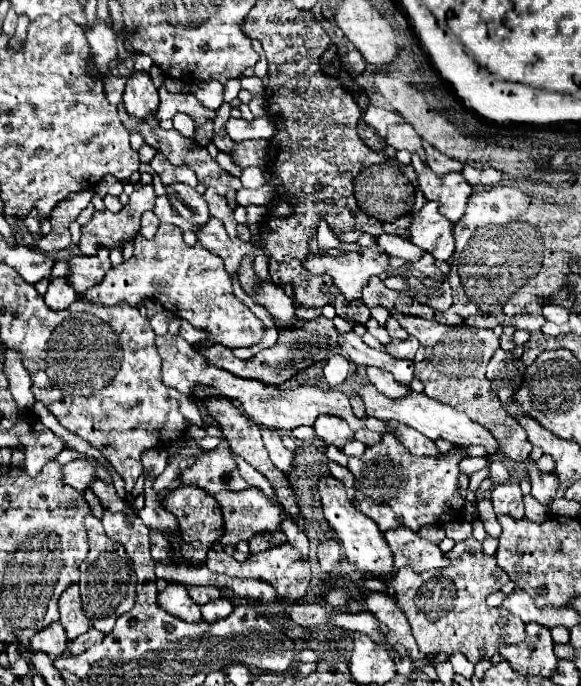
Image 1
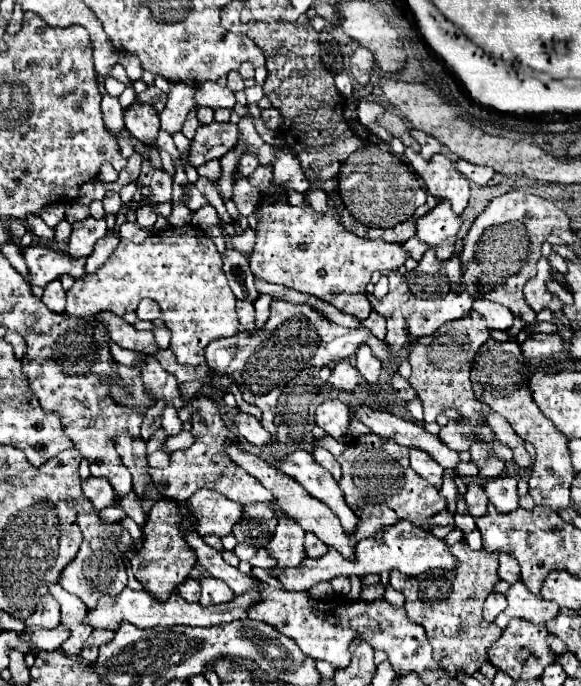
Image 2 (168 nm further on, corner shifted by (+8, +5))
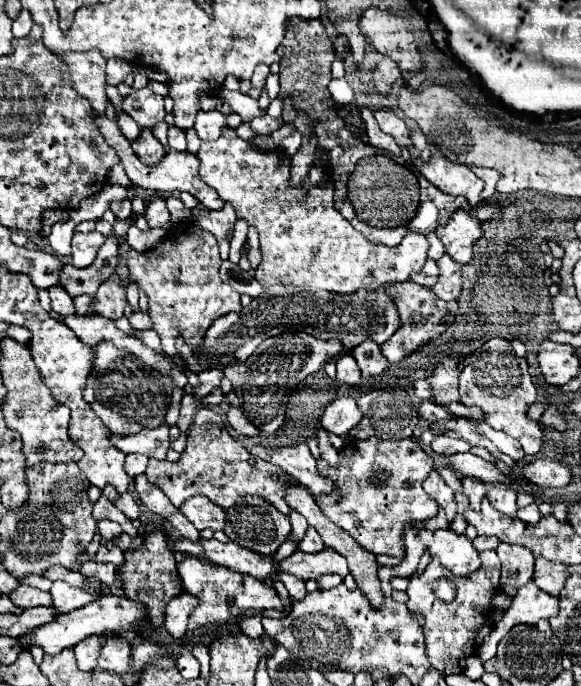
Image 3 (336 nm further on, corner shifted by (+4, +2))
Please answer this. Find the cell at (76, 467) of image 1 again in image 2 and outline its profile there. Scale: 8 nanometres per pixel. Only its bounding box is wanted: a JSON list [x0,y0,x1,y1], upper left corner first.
[81,476,115,508]

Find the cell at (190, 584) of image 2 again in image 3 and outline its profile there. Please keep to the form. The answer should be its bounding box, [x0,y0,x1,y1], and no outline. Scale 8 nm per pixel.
[165,593,197,635]

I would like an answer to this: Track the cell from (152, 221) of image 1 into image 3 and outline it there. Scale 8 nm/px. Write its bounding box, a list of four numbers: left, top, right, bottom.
[145,195,173,227]

